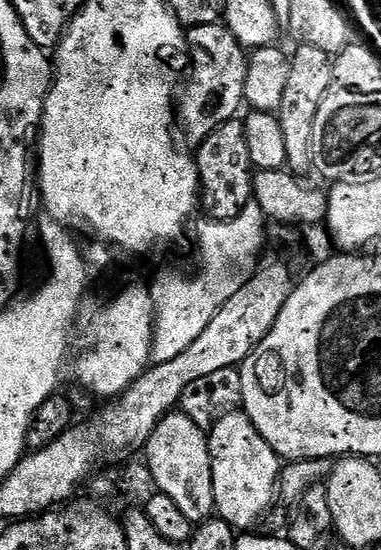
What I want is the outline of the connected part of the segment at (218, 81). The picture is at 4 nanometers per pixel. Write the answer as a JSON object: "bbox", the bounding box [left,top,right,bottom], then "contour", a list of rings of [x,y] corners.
{"bbox":[178,22,248,146],"contour":[[[217,22],[187,29],[188,55],[190,57],[190,79],[186,87],[178,96],[178,128],[184,131],[186,139],[192,146],[198,146],[218,126],[222,126],[227,120],[237,119],[239,108],[244,104],[244,91],[246,90],[246,72],[248,70],[248,56],[246,49],[240,45],[238,38],[223,23]]]}

